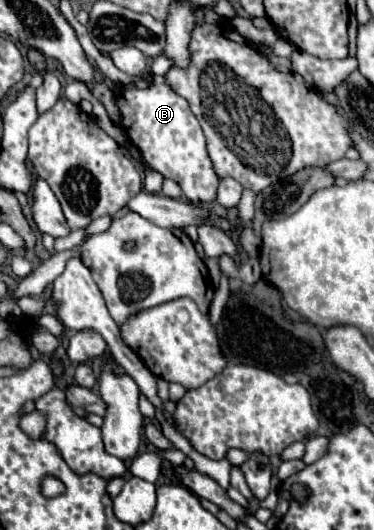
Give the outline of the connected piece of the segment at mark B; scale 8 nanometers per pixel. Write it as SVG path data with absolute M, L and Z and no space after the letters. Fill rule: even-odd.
M149 72L143 76L143 80L147 88L139 88L135 84L111 86L121 112L121 128L153 170L175 180L191 202L211 204L217 198L219 176L207 154L201 124L189 110L185 98L179 96L163 76Z

